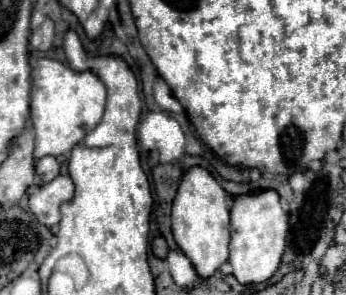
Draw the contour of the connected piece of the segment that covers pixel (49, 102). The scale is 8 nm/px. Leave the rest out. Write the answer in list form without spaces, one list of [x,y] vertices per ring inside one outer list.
[[[42,57],[32,69],[32,93],[30,93],[30,119],[36,135],[34,157],[66,155],[78,145],[88,129],[94,129],[104,115],[106,87],[90,69],[74,71],[70,65]]]

